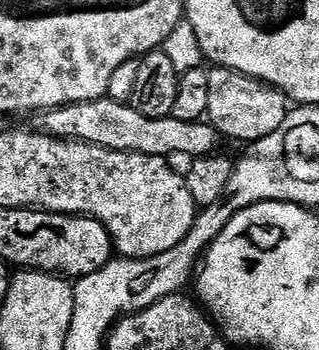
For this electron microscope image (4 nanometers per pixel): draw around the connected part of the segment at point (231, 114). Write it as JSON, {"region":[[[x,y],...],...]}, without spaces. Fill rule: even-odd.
{"region":[[[215,66],[208,77],[208,109],[205,118],[219,136],[235,139],[241,145],[249,145],[276,133],[284,125],[288,100],[282,92],[227,67]]]}

